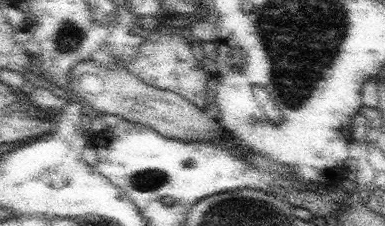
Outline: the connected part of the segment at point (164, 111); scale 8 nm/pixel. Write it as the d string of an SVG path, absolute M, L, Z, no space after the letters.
M90 58L88 61L80 61L73 67L69 84L71 90L85 99L87 105L92 106L95 111L119 115L125 121L150 126L164 137L206 143L226 143L232 137L218 124L215 112L200 109L178 93L148 85L126 68L105 66Z

